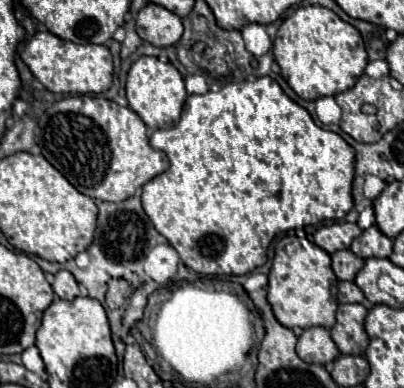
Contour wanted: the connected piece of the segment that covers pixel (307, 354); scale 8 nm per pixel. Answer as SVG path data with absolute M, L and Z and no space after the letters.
M306 328L298 336L296 352L308 364L328 364L334 362L340 352L336 352L336 344L330 338L326 328Z

